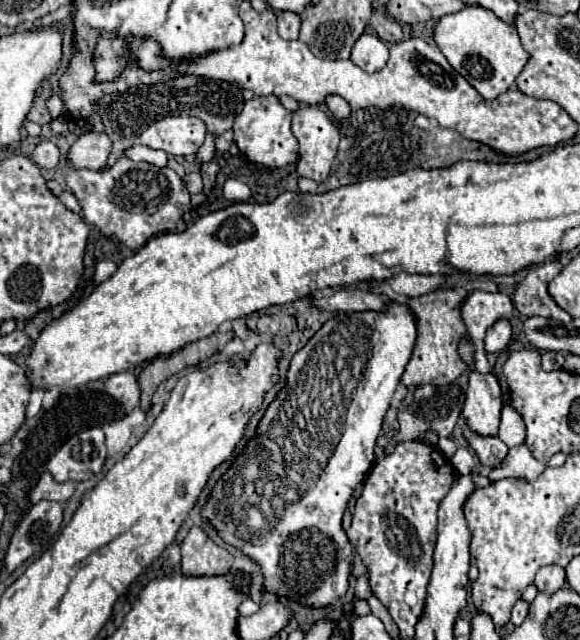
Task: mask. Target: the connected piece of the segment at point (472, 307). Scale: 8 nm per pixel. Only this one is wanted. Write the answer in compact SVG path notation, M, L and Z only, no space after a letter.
M471 291L463 305L461 305L461 319L467 327L469 337L473 339L475 347L477 347L477 363L475 367L483 373L491 371L487 357L483 353L483 339L485 339L485 331L497 321L497 319L509 319L513 311L513 303L509 299L509 295L505 293L487 293L487 291Z

